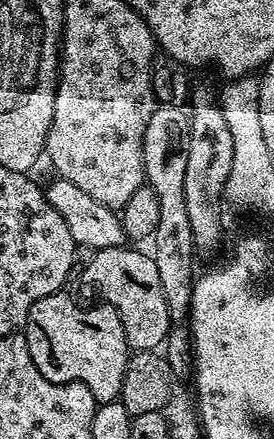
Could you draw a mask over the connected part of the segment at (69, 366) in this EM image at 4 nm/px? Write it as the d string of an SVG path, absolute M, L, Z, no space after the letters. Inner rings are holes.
M64 290L51 293L27 313L25 340L31 361L52 383L82 383L91 389L98 404L114 402L120 396L123 373L131 354L119 313L108 305L80 307Z

